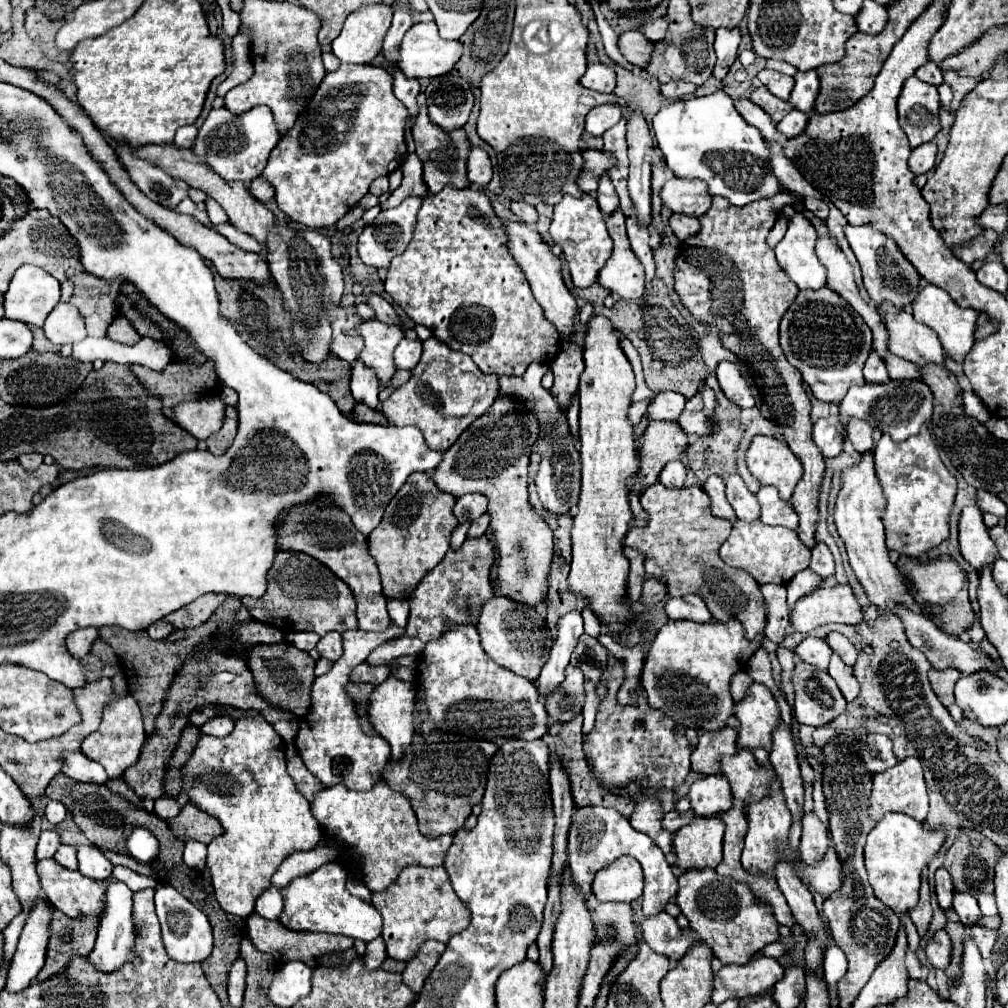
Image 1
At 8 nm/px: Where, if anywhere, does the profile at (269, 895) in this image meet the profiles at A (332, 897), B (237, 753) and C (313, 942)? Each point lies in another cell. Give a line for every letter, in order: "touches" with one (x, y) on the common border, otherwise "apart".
A: touches (282, 903)
B: touches (258, 897)
C: touches (264, 917)

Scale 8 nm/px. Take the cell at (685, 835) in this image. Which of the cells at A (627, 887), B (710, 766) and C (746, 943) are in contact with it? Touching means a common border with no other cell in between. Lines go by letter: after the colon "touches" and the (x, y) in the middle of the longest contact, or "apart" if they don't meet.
A: apart
B: apart
C: touches (699, 868)

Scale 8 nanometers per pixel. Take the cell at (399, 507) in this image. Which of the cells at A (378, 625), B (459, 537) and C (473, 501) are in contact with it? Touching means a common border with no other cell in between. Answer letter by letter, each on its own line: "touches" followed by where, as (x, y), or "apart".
A: touches (377, 569)
B: touches (451, 533)
C: touches (454, 512)

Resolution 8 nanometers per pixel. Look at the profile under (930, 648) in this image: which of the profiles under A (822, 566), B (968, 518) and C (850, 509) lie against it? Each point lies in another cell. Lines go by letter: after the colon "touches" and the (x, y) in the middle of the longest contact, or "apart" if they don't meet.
A: apart
B: apart
C: touches (901, 603)

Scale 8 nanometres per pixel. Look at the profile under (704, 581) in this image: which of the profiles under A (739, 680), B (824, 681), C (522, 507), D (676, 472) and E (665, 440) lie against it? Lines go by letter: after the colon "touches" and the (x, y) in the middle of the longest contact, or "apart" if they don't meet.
A: apart
B: apart
C: apart
D: touches (669, 487)
E: touches (648, 486)

